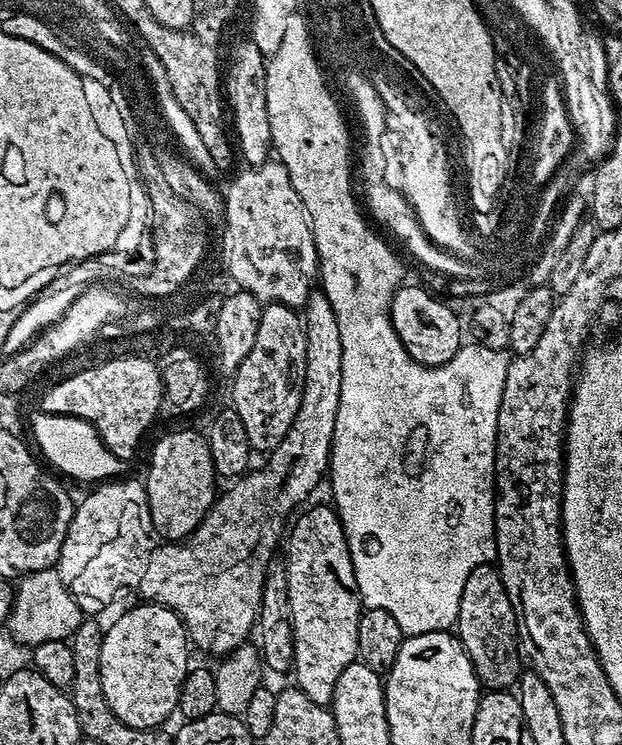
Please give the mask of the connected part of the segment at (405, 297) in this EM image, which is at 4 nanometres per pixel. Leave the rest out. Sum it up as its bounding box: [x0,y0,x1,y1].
[392,288,462,368]

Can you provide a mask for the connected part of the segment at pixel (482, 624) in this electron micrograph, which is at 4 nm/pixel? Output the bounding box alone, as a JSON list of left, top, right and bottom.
[455,564,522,690]

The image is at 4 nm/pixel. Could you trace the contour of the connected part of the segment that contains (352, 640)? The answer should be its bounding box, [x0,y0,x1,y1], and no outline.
[286,504,362,706]

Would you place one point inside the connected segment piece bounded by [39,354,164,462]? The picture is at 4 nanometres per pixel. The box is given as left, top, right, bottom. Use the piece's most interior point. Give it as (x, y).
(120, 400)

